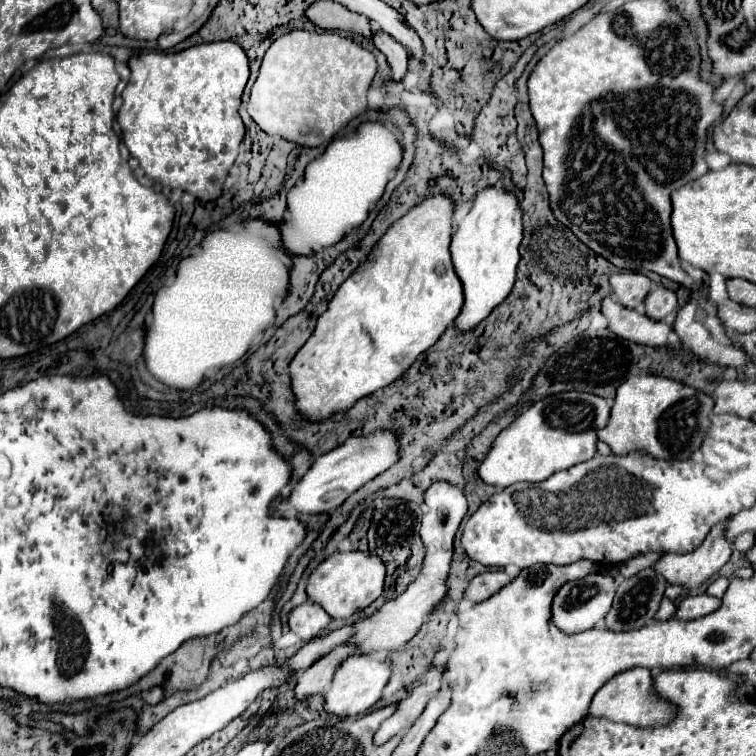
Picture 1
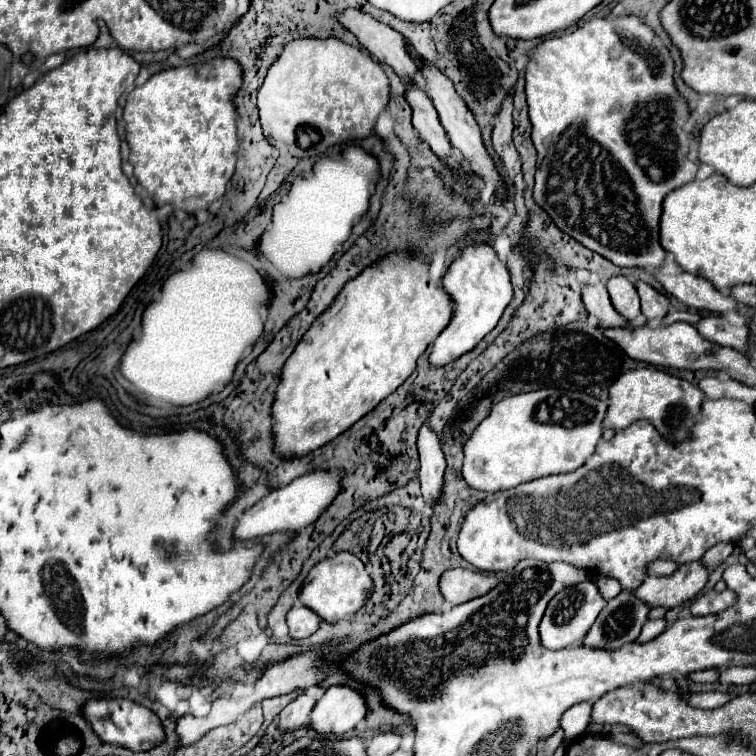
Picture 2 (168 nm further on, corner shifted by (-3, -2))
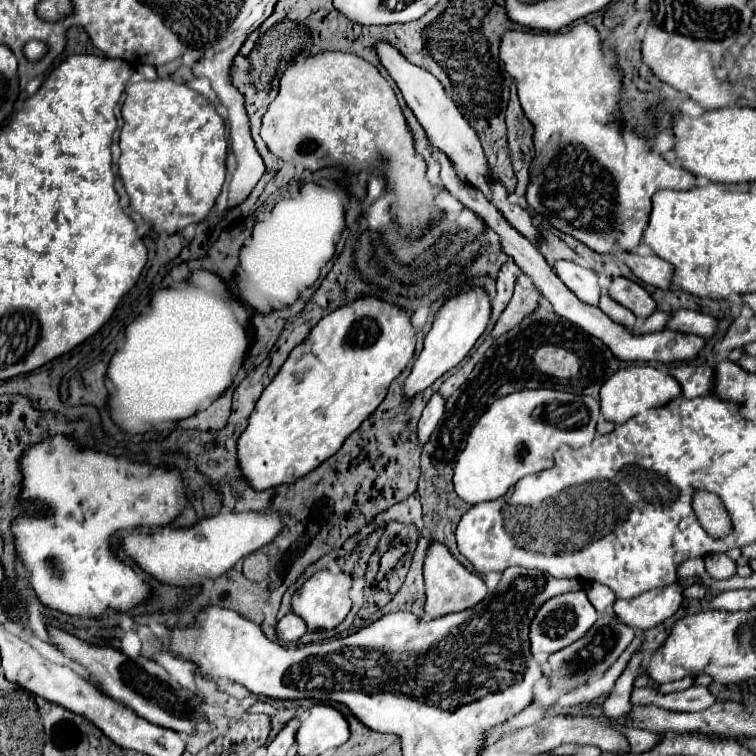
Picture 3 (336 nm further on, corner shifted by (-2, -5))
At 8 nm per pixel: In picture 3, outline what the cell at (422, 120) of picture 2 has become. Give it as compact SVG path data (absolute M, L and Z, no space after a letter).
M447 157L443 159L443 165L441 165L441 179L443 179L443 185L451 191L451 195L455 195L465 207L469 207L471 211L479 213L481 219L487 223L489 229L493 229L499 237L501 237L501 243L503 243L503 251L507 255L511 255L515 259L515 263L523 269L523 273L527 273L535 287L541 291L541 295L553 305L553 311L557 315L561 315L563 319L571 321L573 325L581 327L583 331L587 331L589 335L601 339L609 349L611 353L617 357L617 359L623 359L623 361L661 361L661 363L673 363L673 361L691 361L699 355L699 351L703 349L705 341L697 335L687 335L687 333L677 333L677 331L657 331L657 333L645 333L645 335L631 335L629 329L623 329L621 325L613 323L603 311L599 311L599 307L593 307L593 305L587 305L583 301L579 301L567 287L565 283L561 283L561 279L557 277L557 273L547 265L547 261L543 259L543 255L533 247L533 243L529 243L529 239L525 239L523 235L517 235L517 231L513 231L513 227L505 221L505 217L483 197L483 193L475 187L471 187L469 183L463 183L453 165L447 161Z

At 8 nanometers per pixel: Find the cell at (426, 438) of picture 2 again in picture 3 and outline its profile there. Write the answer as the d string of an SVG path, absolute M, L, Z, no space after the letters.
M439 391L433 393L433 397L429 399L429 403L427 403L427 407L423 409L423 415L421 415L421 419L419 419L419 441L421 441L421 445L429 439L433 427L435 427L437 421L441 419L443 407L445 407L445 399L439 395Z

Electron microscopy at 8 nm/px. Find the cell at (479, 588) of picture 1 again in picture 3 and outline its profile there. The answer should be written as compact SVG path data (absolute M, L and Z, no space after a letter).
M431 541L427 547L427 555L423 563L423 577L425 577L425 591L427 591L423 619L435 619L449 613L465 611L469 607L475 607L487 595L487 587L481 581L481 577L477 577L475 573L467 571L461 563L457 563L449 547L439 541Z

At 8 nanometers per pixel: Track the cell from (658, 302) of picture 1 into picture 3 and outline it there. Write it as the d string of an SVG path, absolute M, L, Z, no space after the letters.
M615 277L607 289L609 297L617 301L619 305L627 307L629 311L635 313L635 317L645 319L655 311L655 301L651 295L635 281L625 279L625 277Z

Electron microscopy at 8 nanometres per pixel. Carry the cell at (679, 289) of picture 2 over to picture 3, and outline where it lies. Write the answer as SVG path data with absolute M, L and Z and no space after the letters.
M623 253L623 261L633 271L633 275L639 277L641 281L661 289L671 287L671 265L659 259L657 255L641 257L635 253Z

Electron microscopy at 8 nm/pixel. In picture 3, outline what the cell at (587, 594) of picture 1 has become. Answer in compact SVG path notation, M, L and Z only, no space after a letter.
M573 591L573 593L563 593L557 595L549 601L545 601L541 605L541 609L537 611L537 615L531 621L529 627L529 639L531 639L531 653L535 655L537 661L543 661L545 657L549 657L551 653L575 643L577 639L581 639L591 625L597 619L597 611L595 607L589 603L585 591Z

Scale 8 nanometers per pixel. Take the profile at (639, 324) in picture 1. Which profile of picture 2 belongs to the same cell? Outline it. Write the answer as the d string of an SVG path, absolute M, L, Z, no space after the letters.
M604 282L588 284L582 290L582 300L584 300L590 316L598 322L600 330L606 330L606 328L636 328L636 324L628 322L624 316L620 316L616 312Z

